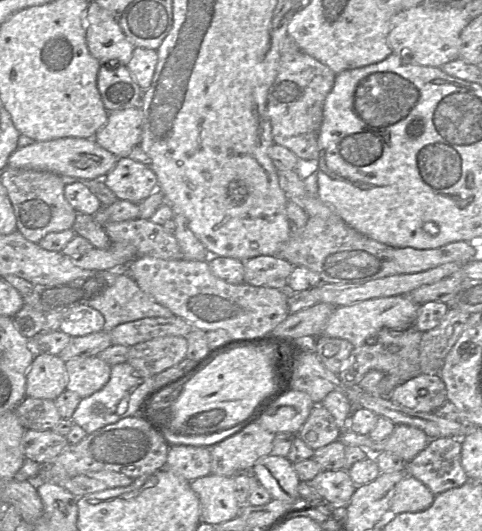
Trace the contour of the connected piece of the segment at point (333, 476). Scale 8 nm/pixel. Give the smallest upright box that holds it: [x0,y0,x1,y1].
[309,469,357,510]

